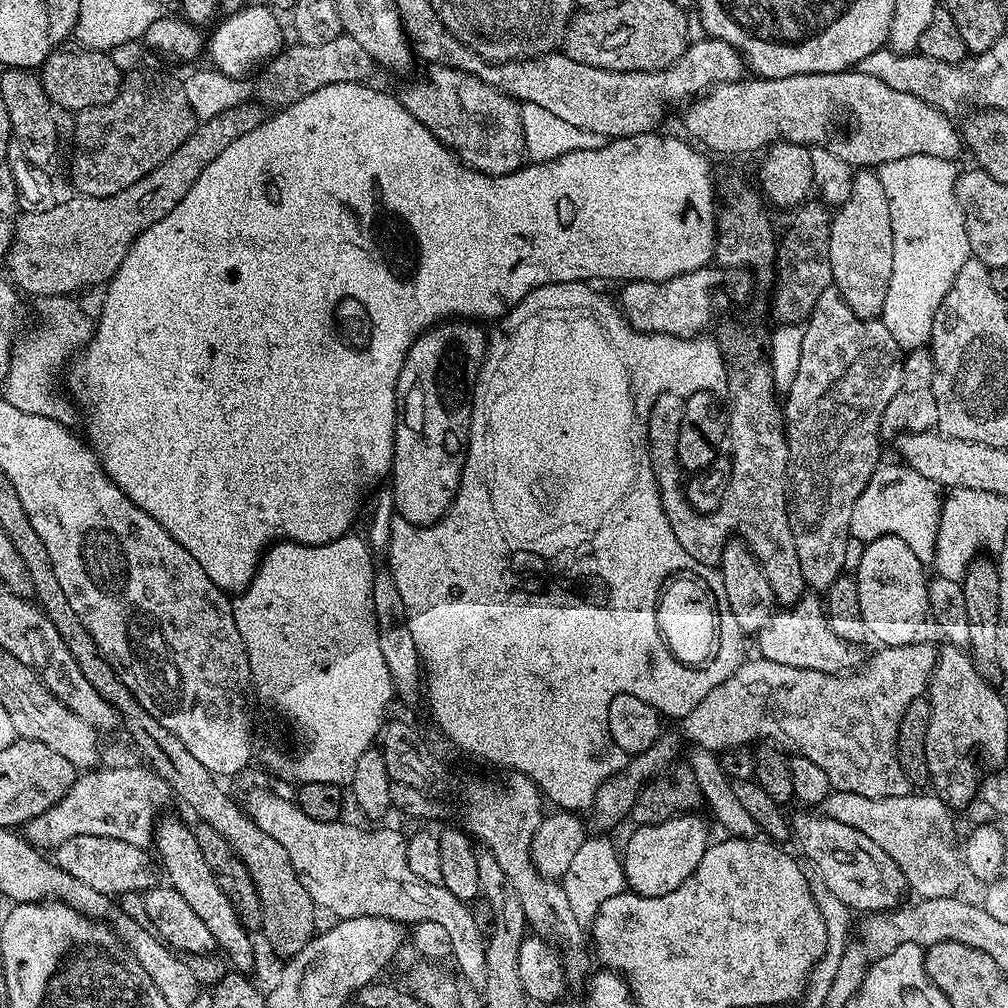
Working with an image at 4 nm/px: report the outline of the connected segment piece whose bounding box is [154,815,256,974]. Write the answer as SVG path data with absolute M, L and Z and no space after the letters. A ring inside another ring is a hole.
M166 816L156 825L154 852L163 875L164 872L168 875L167 883L178 894L182 894L182 898L191 906L194 914L202 918L202 923L206 925L206 930L210 930L217 949L226 957L227 963L235 971L251 973L251 968L256 964L253 937L248 929L242 926L230 898L222 894L222 886L218 886L218 878L214 878L214 870L210 870L205 856L202 855L202 846L198 846L195 831L191 827L187 828L178 817Z

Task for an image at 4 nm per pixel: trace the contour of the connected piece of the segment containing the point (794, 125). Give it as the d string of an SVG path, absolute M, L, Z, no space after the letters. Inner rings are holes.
M859 70L794 74L790 78L773 80L735 80L708 89L695 97L684 110L684 128L689 132L687 135L709 153L725 152L728 156L734 155L735 152L756 152L759 148L764 150L773 144L787 142L825 148L830 150L830 154L842 158L842 162L851 164L853 169L872 170L886 162L918 154L955 161L960 148L962 152L962 132L957 125L956 128L952 125L953 117L938 111L914 94L902 94L902 90L892 90L890 86L886 86L886 82L870 78L870 74Z

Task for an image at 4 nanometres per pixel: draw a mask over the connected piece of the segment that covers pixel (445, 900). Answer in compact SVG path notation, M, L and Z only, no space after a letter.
M269 790L263 792L252 792L248 796L247 811L252 817L253 822L262 830L266 830L266 834L270 834L270 838L274 838L274 842L279 842L282 850L286 850L286 854L290 854L290 862L294 866L294 870L298 874L298 878L302 882L302 886L306 886L306 894L310 894L312 901L316 903L317 909L333 912L333 917L345 920L346 918L362 918L363 916L377 916L378 918L390 918L396 920L405 926L415 926L418 922L439 922L444 929L447 930L450 937L450 946L452 947L452 956L456 964L460 967L460 972L476 987L476 990L483 989L487 982L487 964L486 952L487 943L485 933L478 930L478 922L474 922L472 917L472 908L467 903L458 898L454 898L454 894L450 894L450 890L446 890L443 884L431 884L430 882L422 882L422 878L418 878L418 874L414 874L414 870L410 870L410 862L406 862L406 846L408 841L405 833L395 832L392 828L359 828L356 824L344 824L340 820L334 822L314 822L314 818L306 818L306 814L302 814L302 810L296 807L295 803L283 801Z

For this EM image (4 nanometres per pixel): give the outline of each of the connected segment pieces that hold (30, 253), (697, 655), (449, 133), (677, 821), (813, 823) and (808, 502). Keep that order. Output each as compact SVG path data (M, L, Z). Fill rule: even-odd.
M245 102L197 123L190 138L186 138L186 142L182 142L166 162L118 194L76 194L65 204L53 203L52 208L45 212L25 211L16 221L12 247L6 257L11 283L21 293L29 292L35 298L76 294L79 288L88 288L91 284L107 285L118 266L122 266L122 258L126 258L132 243L147 228L154 226L154 222L162 222L162 218L166 218L166 214L186 198L198 174L202 174L202 170L210 166L210 162L214 162L230 142L242 138L242 134L254 130L254 126L266 119L265 109L256 104Z
M695 561L692 570L674 568L668 586L662 588L662 596L654 598L654 615L658 618L658 628L666 634L666 642L674 646L680 656L682 666L692 664L713 664L721 654L721 608L720 596L708 575L700 572L700 562Z
M436 66L429 76L412 80L398 99L442 143L449 145L461 164L488 176L508 176L525 163L524 131L520 121L521 105L499 87L487 84L471 71Z
M700 814L675 816L666 822L642 824L635 829L628 845L622 848L625 882L631 891L640 896L670 894L670 890L678 890L678 886L694 874L710 843L708 824L696 815Z
M800 810L796 817L791 817L790 832L800 843L804 851L803 859L816 867L815 875L826 882L826 886L841 900L853 913L867 914L870 912L886 912L895 909L901 903L904 892L909 891L908 880L902 874L898 862L878 846L871 838L866 838L862 830L854 830L854 826L846 826L846 822L834 822L834 818L825 816L816 810Z
M834 286L818 294L803 330L798 374L794 374L794 382L786 390L788 401L782 404L788 437L788 521L805 585L813 593L824 594L845 571L854 502L858 502L881 463L880 419L886 406L890 406L890 398L898 394L904 362L900 344L894 342L894 334L886 330L884 323L879 318L863 320L854 314Z

